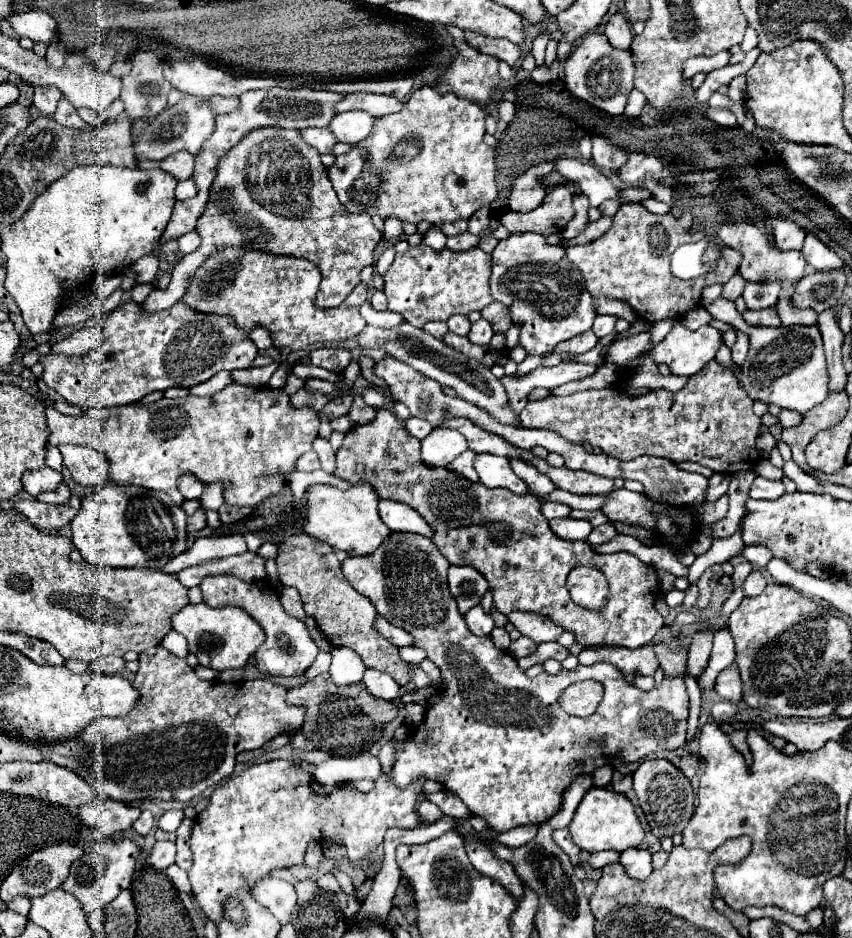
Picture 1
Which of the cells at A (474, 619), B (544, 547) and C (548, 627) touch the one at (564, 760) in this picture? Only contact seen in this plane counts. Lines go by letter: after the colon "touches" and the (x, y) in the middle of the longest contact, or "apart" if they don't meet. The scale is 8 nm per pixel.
A: touches (468, 626)
B: touches (460, 565)
C: apart

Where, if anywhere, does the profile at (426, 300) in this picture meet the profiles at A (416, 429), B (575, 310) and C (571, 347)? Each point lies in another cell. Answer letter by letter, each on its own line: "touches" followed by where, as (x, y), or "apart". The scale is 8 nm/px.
A: apart
B: touches (490, 278)
C: apart

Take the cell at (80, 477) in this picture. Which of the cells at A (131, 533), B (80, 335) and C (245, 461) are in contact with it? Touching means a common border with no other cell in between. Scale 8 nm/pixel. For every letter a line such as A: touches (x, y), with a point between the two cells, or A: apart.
A: touches (100, 484)
B: apart
C: touches (94, 449)

